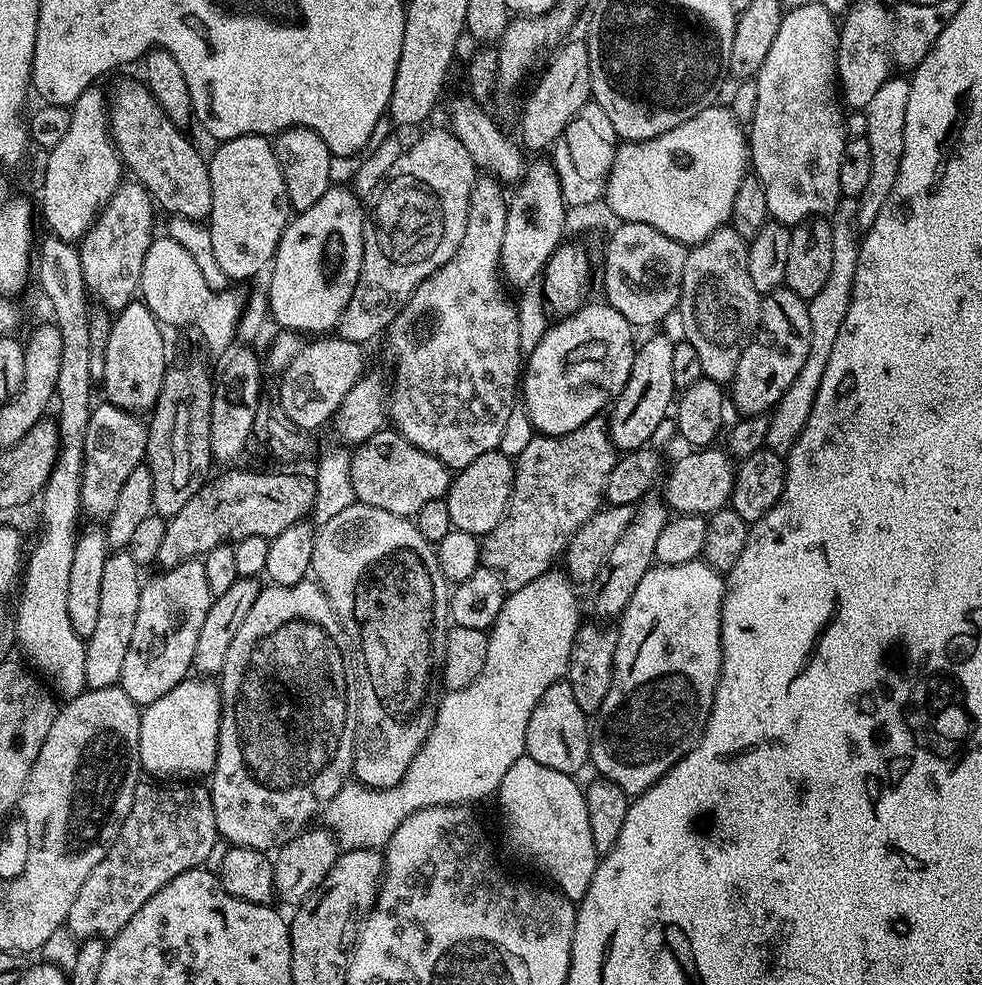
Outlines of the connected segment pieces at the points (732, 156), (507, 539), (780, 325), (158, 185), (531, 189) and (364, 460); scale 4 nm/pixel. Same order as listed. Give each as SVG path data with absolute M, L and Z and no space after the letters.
M713 106L704 108L698 114L694 114L694 118L682 122L682 126L674 126L674 130L670 130L666 134L658 134L658 138L621 143L617 147L616 156L613 158L612 168L607 176L607 184L604 188L602 199L610 206L610 209L613 210L620 222L625 220L642 222L646 226L654 226L654 230L662 230L662 234L674 238L679 244L695 246L706 242L706 238L710 238L710 234L714 234L714 230L725 227L731 221L734 194L738 194L738 186L742 186L742 182L745 176L749 175L749 172L750 145L746 135L745 125L737 120L731 107L724 106L724 108L719 108L719 106Z
M603 419L587 420L582 426L578 426L578 430L570 430L570 434L562 434L561 436L541 436L533 435L532 441L527 444L526 450L522 450L520 456L515 457L514 467L516 473L512 479L512 493L508 499L508 508L504 512L504 517L498 522L498 526L494 526L494 530L490 530L488 535L483 537L480 545L480 562L481 565L490 570L494 570L499 574L501 580L509 589L521 588L530 582L534 582L534 578L538 578L543 572L549 571L553 567L552 564L557 563L558 558L563 557L564 550L568 543L572 540L572 535L577 532L586 521L593 516L595 512L599 512L602 505L605 503L604 487L606 486L606 478L610 478L610 470L614 470L618 459L618 449L612 443L612 434L607 423L603 424Z
M783 286L773 292L763 293L759 329L746 350L742 350L742 358L738 358L736 373L730 381L731 403L733 400L737 410L744 416L771 413L782 394L790 390L790 382L798 378L798 370L802 370L806 354L810 354L808 301Z
M136 80L118 81L112 92L110 88L106 100L108 131L121 165L136 175L133 177L168 214L207 221L212 209L212 191L205 153L200 153L180 133L183 131L164 114L146 84Z
M536 158L536 160L527 165L524 178L522 183L515 189L516 192L513 194L511 193L510 199L508 200L508 213L506 214L506 235L502 238L502 254L500 255L500 275L502 277L503 283L507 285L509 289L512 288L520 288L519 290L527 289L529 286L535 285L537 281L541 279L542 273L544 271L544 267L548 264L549 258L554 255L557 248L560 247L562 241L565 239L566 236L566 212L565 207L566 203L563 198L563 192L560 189L559 184L559 175L556 173L555 166L551 159L546 158L546 160L540 160L544 158Z
M385 430L374 434L374 438L366 438L366 442L355 445L351 458L350 486L354 486L357 501L378 510L386 510L390 514L415 517L416 512L426 506L426 502L445 499L452 485L453 473L441 460L418 450L418 446L411 444L402 433L395 430Z

